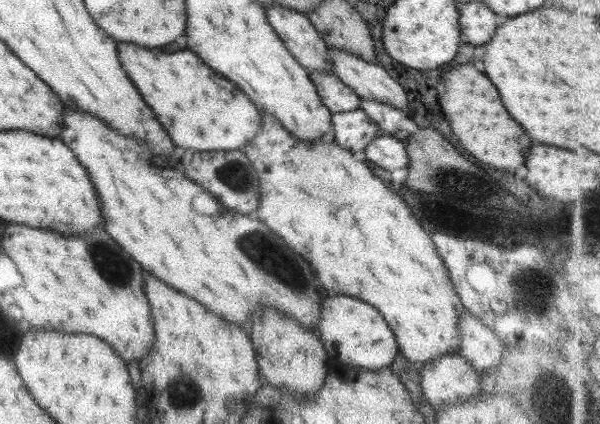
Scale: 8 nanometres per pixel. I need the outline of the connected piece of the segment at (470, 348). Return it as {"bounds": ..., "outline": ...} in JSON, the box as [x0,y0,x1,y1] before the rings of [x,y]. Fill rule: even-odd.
{"bounds":[458,310,505,375],"outline":[[[466,310],[458,322],[458,339],[459,355],[464,357],[479,375],[480,372],[488,372],[490,368],[500,364],[505,348],[500,344],[499,337]]]}

